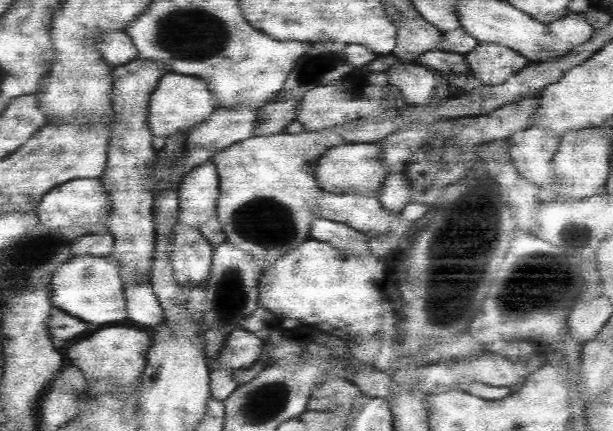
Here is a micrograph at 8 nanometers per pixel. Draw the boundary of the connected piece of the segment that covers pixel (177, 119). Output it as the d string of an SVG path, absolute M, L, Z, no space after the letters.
M168 71L162 77L162 81L156 85L156 89L150 93L148 127L154 137L168 137L178 129L190 129L190 125L202 123L204 119L210 117L210 113L216 109L210 103L212 103L212 95L202 79Z

